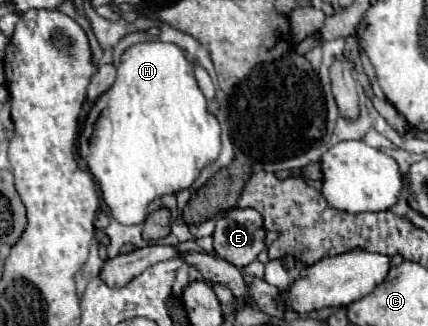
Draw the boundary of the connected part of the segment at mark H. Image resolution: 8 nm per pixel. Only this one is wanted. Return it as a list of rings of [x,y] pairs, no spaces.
[[[151,41],[127,49],[117,67],[113,87],[99,97],[93,109],[97,109],[97,119],[89,121],[81,133],[79,155],[87,161],[113,217],[123,225],[143,223],[147,217],[147,205],[153,199],[191,187],[199,171],[219,155],[219,123],[211,113],[207,113],[207,99],[197,87],[193,65],[173,43]]]

